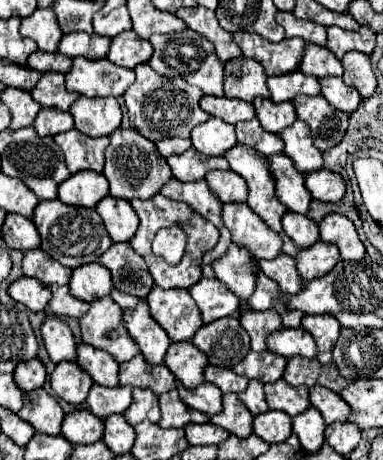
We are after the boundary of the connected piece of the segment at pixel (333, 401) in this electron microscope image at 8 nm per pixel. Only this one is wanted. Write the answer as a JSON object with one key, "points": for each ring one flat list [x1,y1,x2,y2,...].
{"points":[[317,386,317,388,311,388,309,390,309,398,311,398,311,406,315,406,321,412,321,416,323,416,323,420,327,424,345,422,347,420,349,406,333,390,323,388,323,386]]}

